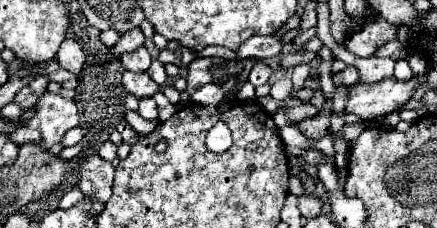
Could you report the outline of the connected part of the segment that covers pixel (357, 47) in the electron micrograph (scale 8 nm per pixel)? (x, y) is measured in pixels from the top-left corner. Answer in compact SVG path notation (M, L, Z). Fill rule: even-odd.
M371 16L365 20L365 24L355 30L347 42L345 42L345 48L349 52L353 52L355 56L373 56L383 44L395 40L395 34L399 32L399 26L395 24L389 24L383 16Z

